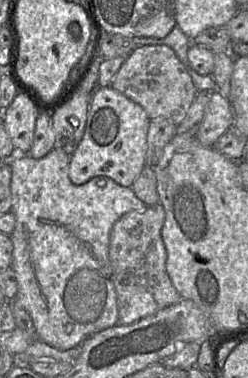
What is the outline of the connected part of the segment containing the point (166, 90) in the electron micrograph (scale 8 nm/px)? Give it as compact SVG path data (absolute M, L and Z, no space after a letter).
M168 45L135 48L112 80L111 87L141 105L150 119L163 117L180 125L198 93L185 66Z

